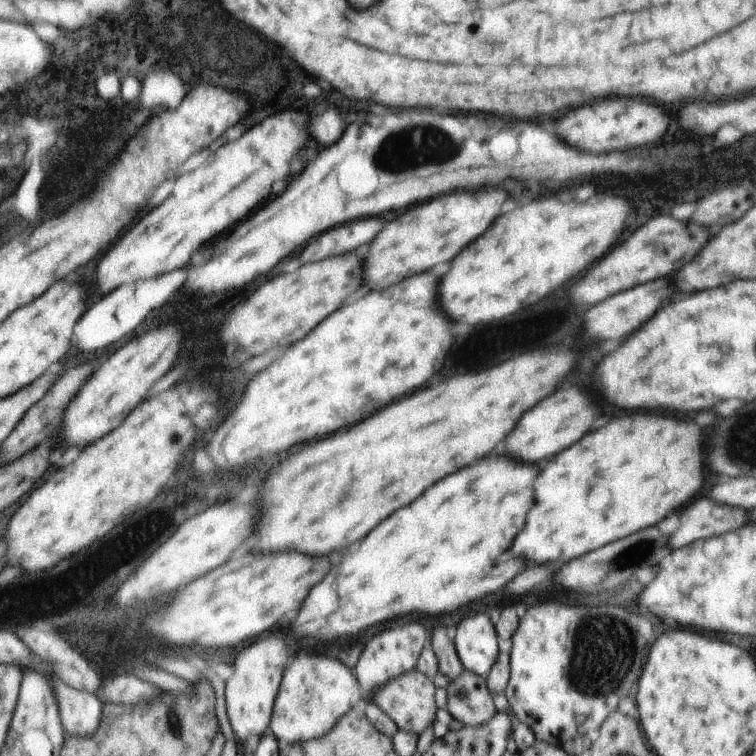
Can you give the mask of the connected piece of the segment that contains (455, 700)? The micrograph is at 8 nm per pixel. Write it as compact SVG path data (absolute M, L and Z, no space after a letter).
M464 669L446 688L446 710L464 726L488 722L496 713L487 680Z

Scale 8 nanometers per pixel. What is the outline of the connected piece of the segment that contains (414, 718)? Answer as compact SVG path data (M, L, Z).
M415 668L388 681L373 694L373 701L397 724L398 729L418 736L436 718L437 704L433 679Z

